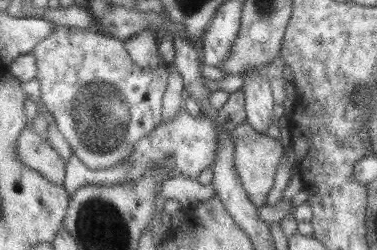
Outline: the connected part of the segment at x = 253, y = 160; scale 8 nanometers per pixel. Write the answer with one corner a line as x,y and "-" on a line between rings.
246,122
235,126
233,130
230,130
230,133
234,144
235,172
241,180
242,188
257,208
265,206
267,205
269,192
273,187
277,167
283,159
283,145
279,140
255,132
253,127

